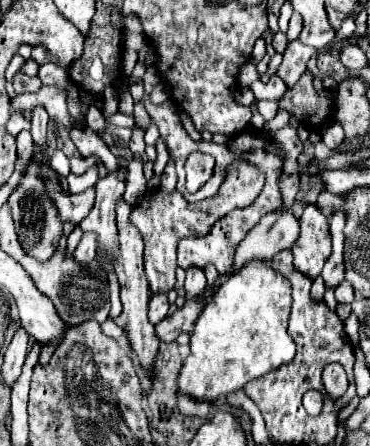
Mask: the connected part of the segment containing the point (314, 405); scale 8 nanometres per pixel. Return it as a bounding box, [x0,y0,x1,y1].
[302,390,323,415]

